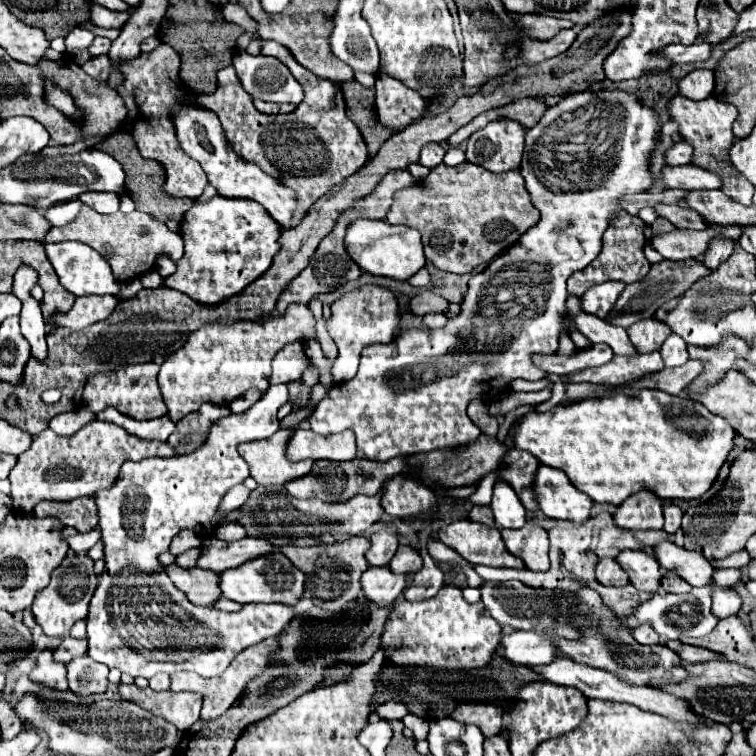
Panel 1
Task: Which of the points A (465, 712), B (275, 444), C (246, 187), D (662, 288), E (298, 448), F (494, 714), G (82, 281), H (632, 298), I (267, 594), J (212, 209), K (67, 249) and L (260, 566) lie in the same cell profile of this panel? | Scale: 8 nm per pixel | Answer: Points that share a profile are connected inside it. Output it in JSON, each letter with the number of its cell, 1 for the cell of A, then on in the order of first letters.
{"A":1,"B":2,"C":3,"D":4,"E":5,"F":1,"G":6,"H":4,"I":7,"J":8,"K":6,"L":7}

